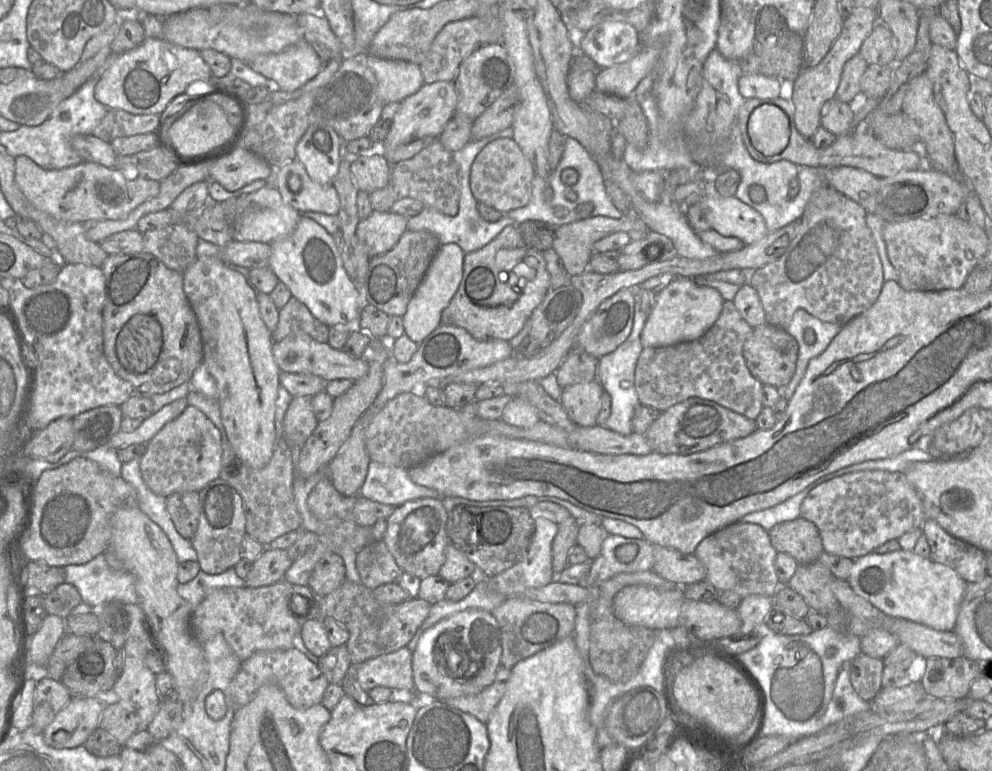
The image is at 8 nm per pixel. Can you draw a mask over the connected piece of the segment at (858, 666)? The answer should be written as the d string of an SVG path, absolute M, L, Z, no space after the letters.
M860 653L851 663L850 682L858 696L871 702L882 688L883 659Z

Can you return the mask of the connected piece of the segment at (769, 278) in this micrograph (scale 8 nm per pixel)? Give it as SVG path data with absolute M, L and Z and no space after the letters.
M828 184L811 195L787 250L776 261L756 269L750 284L758 292L766 324L784 329L794 313L804 309L824 322L841 326L866 311L877 300L884 284L883 268L872 232L866 223L867 211Z

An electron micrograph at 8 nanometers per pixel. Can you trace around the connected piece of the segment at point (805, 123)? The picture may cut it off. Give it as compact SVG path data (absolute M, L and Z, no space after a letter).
M853 8L852 12L844 19L842 31L824 59L814 67L803 68L797 79L793 81L790 100L794 105L795 125L805 138L811 140L820 127L825 105L835 98L844 65L858 54L864 40L878 23L880 23L878 8Z

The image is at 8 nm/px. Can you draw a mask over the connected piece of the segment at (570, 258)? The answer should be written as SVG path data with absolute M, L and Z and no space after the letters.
M632 210L624 213L621 219L613 219L604 216L588 217L572 223L558 226L554 229L553 249L561 258L564 267L570 277L584 273L589 266L593 255L595 242L615 232L626 232L632 236L643 236L649 228L646 223Z

